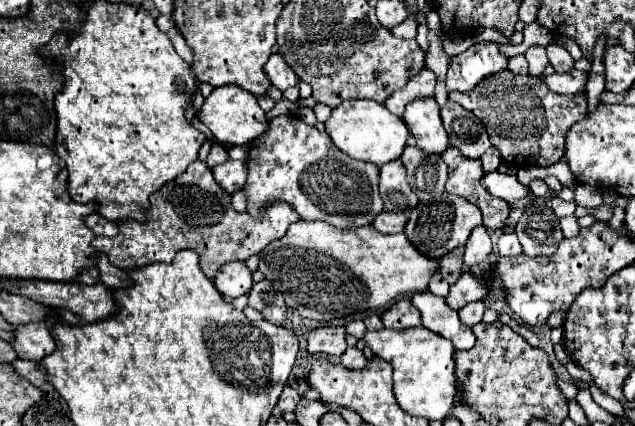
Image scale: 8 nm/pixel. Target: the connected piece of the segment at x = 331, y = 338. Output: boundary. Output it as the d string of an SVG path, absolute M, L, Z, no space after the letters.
M318 327L308 333L308 353L326 353L326 355L336 355L340 357L346 351L346 331L344 327Z

